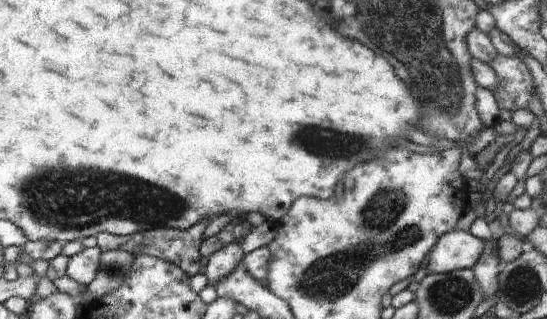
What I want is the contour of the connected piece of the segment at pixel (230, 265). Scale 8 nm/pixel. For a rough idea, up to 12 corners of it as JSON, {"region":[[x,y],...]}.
{"region":[[240,243],[214,252],[204,272],[214,286],[230,276],[245,254]]}

